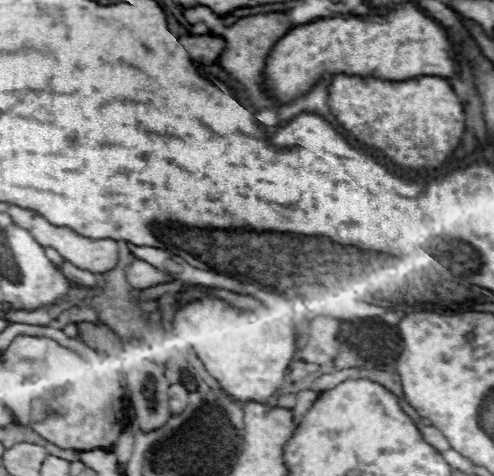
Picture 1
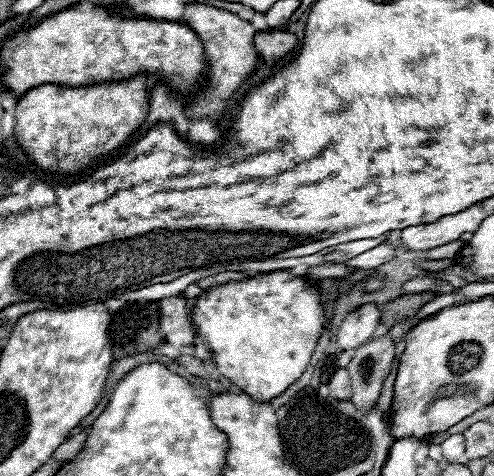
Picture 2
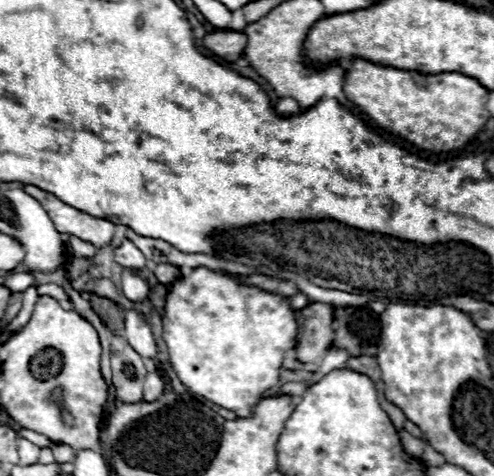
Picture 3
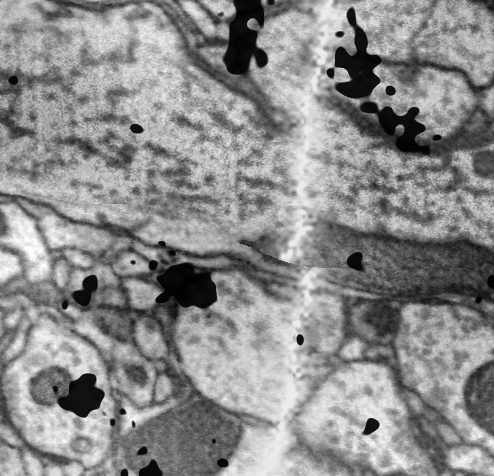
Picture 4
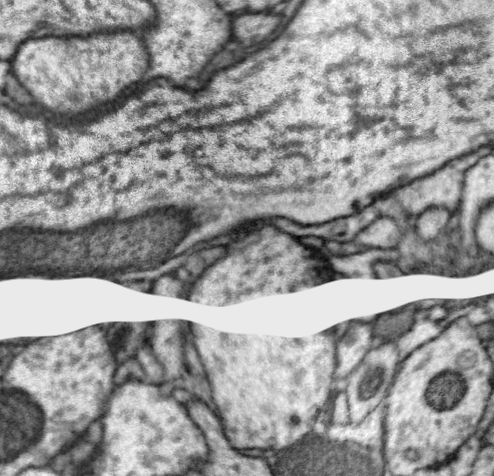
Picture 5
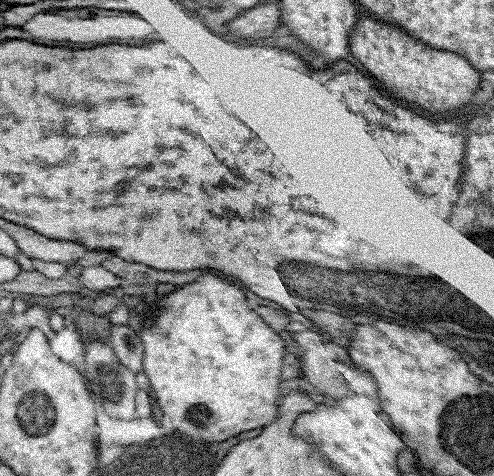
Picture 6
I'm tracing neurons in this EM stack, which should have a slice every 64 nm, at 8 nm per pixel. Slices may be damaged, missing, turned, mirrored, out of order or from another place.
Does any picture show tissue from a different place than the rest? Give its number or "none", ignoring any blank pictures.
none

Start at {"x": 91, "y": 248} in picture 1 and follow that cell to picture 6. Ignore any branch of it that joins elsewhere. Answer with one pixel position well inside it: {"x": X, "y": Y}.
{"x": 53, "y": 251}

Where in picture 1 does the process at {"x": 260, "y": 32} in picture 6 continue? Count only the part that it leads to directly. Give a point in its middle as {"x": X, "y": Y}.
{"x": 206, "y": 49}

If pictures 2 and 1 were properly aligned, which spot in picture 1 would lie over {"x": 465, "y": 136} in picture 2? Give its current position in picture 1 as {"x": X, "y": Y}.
{"x": 32, "y": 134}

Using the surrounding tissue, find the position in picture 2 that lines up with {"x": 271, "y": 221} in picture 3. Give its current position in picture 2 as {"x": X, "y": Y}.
{"x": 209, "y": 233}

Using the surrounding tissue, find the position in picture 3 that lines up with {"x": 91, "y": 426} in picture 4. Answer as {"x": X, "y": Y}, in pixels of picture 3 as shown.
{"x": 82, "y": 410}

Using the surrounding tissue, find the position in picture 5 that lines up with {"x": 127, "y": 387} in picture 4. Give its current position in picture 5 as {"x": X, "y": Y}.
{"x": 373, "y": 406}

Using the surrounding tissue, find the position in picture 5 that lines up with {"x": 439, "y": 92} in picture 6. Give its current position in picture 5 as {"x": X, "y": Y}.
{"x": 62, "y": 86}

